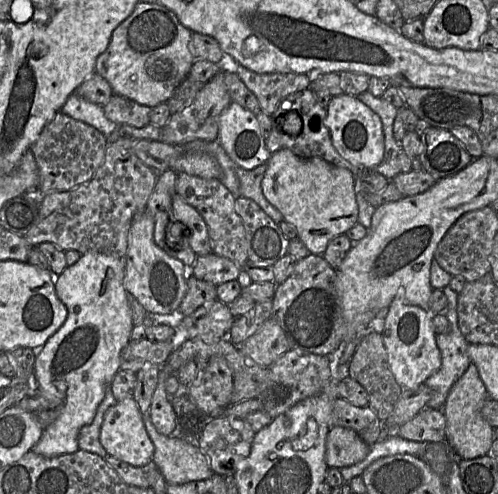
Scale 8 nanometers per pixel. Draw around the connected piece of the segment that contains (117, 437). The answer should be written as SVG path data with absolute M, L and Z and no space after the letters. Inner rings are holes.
M133 398L111 406L104 415L100 443L108 455L135 467L152 461L154 445Z

